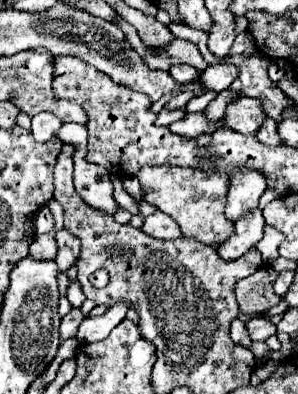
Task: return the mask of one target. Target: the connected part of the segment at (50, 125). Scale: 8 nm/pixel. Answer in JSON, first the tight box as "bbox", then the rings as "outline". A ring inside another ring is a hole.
{"bbox":[33,113,61,141],"outline":[[[39,113],[33,117],[33,137],[37,141],[47,141],[47,139],[53,139],[57,129],[61,127],[61,119],[53,113]]]}

